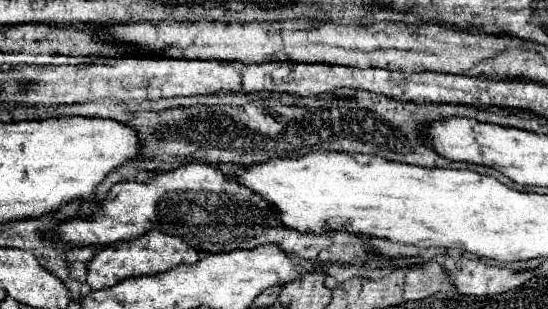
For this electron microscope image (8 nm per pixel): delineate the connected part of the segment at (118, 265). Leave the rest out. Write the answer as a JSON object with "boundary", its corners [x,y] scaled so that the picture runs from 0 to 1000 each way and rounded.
{"boundary":[[[274,748],[241,780],[215,780],[215,786],[182,799],[175,812],[172,838],[161,851],[157,916],[164,922],[164,935],[179,942],[179,935],[204,929],[245,890],[285,890],[285,883],[299,883],[303,871],[314,871],[321,858],[332,858],[332,851],[350,858],[358,845],[361,845],[361,819],[350,799],[343,799],[336,780],[328,780],[325,767],[299,761],[292,748]]]}

